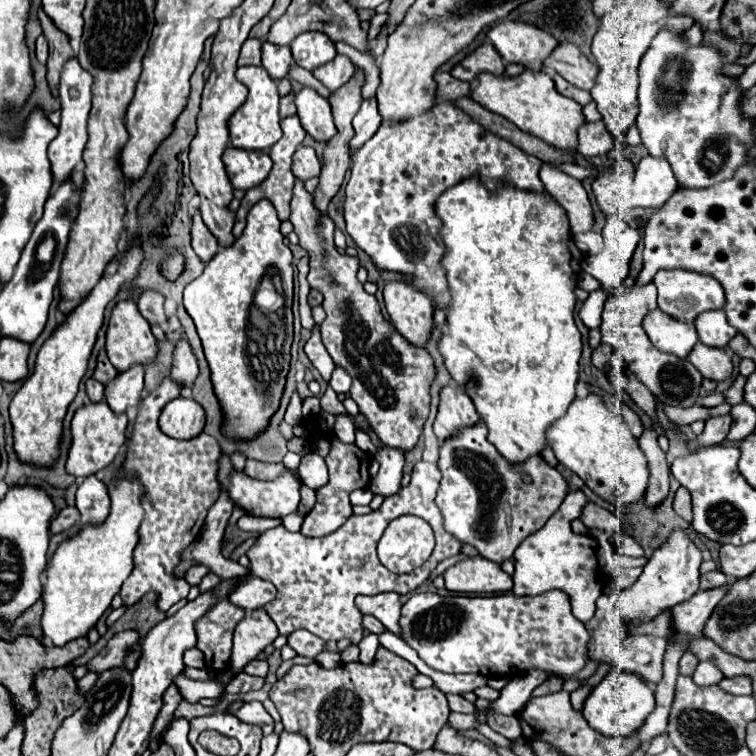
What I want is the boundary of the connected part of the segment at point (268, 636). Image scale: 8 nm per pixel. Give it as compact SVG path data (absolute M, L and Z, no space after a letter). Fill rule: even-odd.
M251 610L235 628L235 644L231 654L231 670L239 674L247 662L251 662L265 646L273 644L279 636L277 626L269 620L269 614L261 610Z

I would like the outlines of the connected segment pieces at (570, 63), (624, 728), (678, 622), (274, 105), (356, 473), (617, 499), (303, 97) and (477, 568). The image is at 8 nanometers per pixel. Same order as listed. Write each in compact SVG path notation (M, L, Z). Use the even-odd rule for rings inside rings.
M561 42L555 52L545 60L545 66L559 72L573 86L589 92L593 90L597 78L597 64L589 62L575 44Z
M613 668L589 694L583 706L583 716L589 722L593 730L605 736L633 736L641 724L645 724L647 716L655 708L655 696L653 690L631 672L625 672L621 668Z
M729 580L725 586L713 590L699 590L697 596L691 596L689 600L685 600L685 604L677 604L677 608L671 608L673 626L677 626L677 632L685 636L701 636L705 620L711 616L719 600L729 592L733 582L735 580Z
M241 66L241 68L237 68L235 74L237 74L237 80L249 88L249 96L247 96L245 104L229 118L231 144L235 148L243 148L243 150L267 150L283 136L281 126L279 126L281 118L279 118L277 84L261 66Z
M309 416L301 422L303 430L305 430L305 440L307 442L315 442L315 440L329 440L329 456L325 456L327 468L329 468L329 482L321 488L317 488L317 504L313 506L313 510L305 516L301 532L303 536L325 536L333 530L337 530L337 526L341 526L349 516L351 516L351 502L349 502L349 494L357 488L367 488L371 482L369 476L369 462L371 456L367 452L363 452L355 442L353 444L345 444L341 440L337 440L335 434L327 434L315 416Z
M591 392L585 398L575 398L567 414L549 426L547 436L557 460L571 468L595 494L613 502L619 511L643 498L649 478L645 454L621 414L605 406L603 396Z
M303 88L301 92L297 92L295 106L301 118L301 126L317 142L327 142L333 136L333 132L337 132L327 98L317 94L313 88Z
M481 556L459 560L455 566L445 570L443 578L445 588L451 592L495 594L513 588L511 576L505 574L497 562L489 562Z

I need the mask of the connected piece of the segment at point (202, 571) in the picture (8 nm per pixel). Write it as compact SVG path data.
M191 566L189 572L185 572L183 578L185 578L189 584L199 584L201 578L203 578L207 572L209 572L209 570L207 570L205 566Z

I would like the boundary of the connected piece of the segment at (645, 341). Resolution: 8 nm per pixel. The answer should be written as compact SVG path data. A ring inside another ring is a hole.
M653 284L647 286L617 286L603 308L603 322L601 322L601 342L611 344L615 348L615 354L619 354L619 358L623 358L623 362L627 364L627 368L651 390L653 396L657 396L659 402L667 402L671 406L693 406L697 396L699 396L699 388L701 388L701 372L685 358L677 358L671 354L665 354L661 350L657 350L651 340L647 338L645 330L643 330L643 318L657 308L657 288Z

